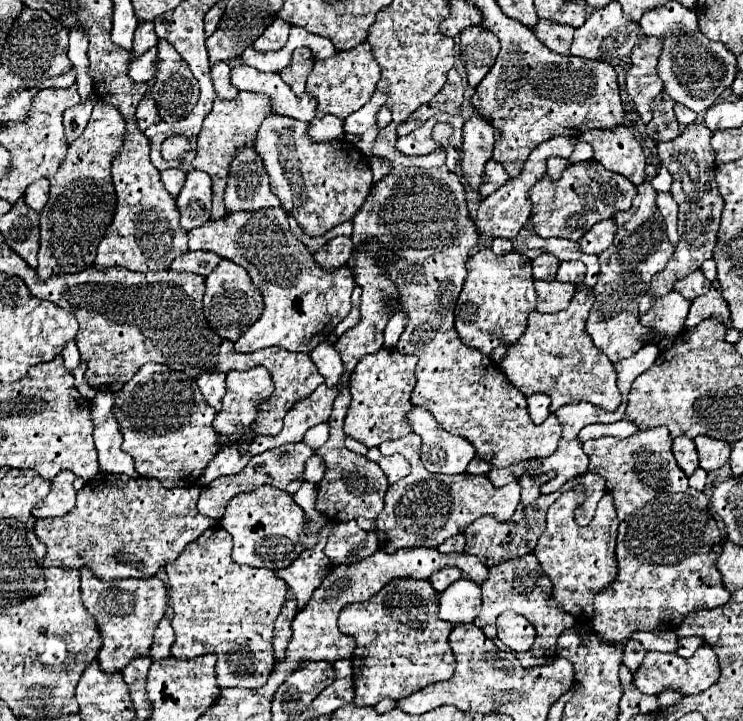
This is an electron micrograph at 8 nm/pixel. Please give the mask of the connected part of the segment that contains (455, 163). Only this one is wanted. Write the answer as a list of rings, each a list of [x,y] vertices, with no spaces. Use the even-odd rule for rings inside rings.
[[[448,146],[446,148],[446,153],[446,165],[449,168],[449,170],[453,170],[453,172],[459,172],[461,152],[453,146]]]

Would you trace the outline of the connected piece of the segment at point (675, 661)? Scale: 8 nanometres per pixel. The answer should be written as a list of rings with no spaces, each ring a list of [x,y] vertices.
[[[703,644],[695,654],[684,659],[675,653],[647,652],[643,666],[637,670],[633,682],[635,686],[643,692],[643,694],[661,694],[663,690],[681,690],[681,694],[699,694],[703,690],[707,690],[709,686],[713,686],[719,680],[720,667],[717,655],[714,650]]]

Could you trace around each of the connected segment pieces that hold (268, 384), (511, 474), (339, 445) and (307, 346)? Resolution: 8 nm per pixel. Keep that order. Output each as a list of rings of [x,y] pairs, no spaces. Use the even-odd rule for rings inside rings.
[[[253,368],[253,370],[247,370],[247,372],[235,372],[233,370],[233,372],[227,374],[225,386],[227,386],[227,390],[225,390],[225,396],[223,396],[223,408],[217,414],[213,428],[219,434],[227,434],[227,436],[231,436],[235,432],[247,432],[251,422],[257,416],[259,402],[267,400],[273,394],[273,380],[271,380],[271,376],[265,368]]]
[[[521,462],[521,464],[509,466],[509,468],[501,468],[501,470],[493,468],[487,476],[489,476],[491,484],[495,484],[495,488],[501,488],[501,486],[505,486],[505,484],[509,484],[509,482],[517,480],[517,478],[525,472],[523,468],[527,468],[527,464],[529,464],[529,462]]]
[[[339,388],[337,398],[333,402],[331,418],[327,420],[327,424],[329,424],[329,440],[323,444],[323,448],[315,450],[315,454],[323,456],[323,460],[327,464],[325,478],[319,484],[317,510],[331,524],[355,520],[359,524],[359,528],[369,532],[369,530],[375,530],[375,518],[383,510],[383,500],[385,500],[385,492],[389,488],[389,482],[387,482],[387,476],[383,474],[383,470],[375,462],[371,462],[367,456],[359,456],[359,454],[355,454],[355,452],[345,448],[343,420],[347,416],[349,402],[351,402],[349,388]]]
[[[277,206],[277,208],[267,208],[259,212],[237,212],[237,214],[227,214],[221,220],[209,220],[203,226],[195,228],[189,232],[189,250],[209,250],[219,254],[221,258],[227,258],[247,270],[251,276],[253,284],[259,288],[265,300],[265,310],[261,318],[251,326],[237,342],[235,350],[237,352],[255,352],[261,348],[269,346],[281,346],[287,348],[289,352],[305,352],[309,354],[317,344],[325,342],[331,330],[349,314],[351,310],[351,292],[355,286],[353,272],[343,266],[339,270],[327,272],[317,266],[313,260],[313,254],[303,246],[293,232],[289,230],[287,214]]]

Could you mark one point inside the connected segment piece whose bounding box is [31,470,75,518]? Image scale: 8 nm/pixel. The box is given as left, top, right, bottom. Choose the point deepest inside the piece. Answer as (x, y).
(61, 499)

